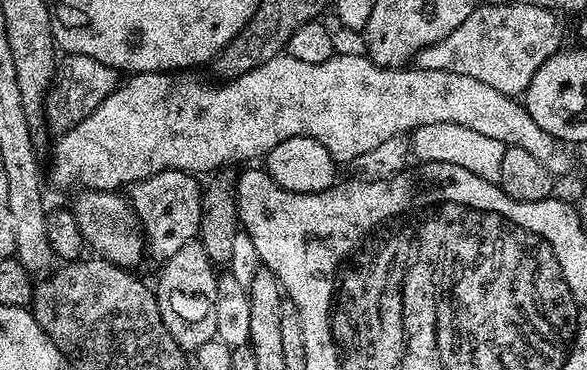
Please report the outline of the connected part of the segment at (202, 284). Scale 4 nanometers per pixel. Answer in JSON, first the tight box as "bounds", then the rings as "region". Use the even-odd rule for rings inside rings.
{"bounds":[159,240,221,352],"region":[[[199,240],[181,246],[167,262],[159,278],[163,320],[169,332],[187,352],[198,350],[201,344],[212,341],[219,333],[217,308],[221,297],[219,278],[215,275],[216,263],[211,261],[206,248]],[[175,322],[183,328],[175,328]]]}

